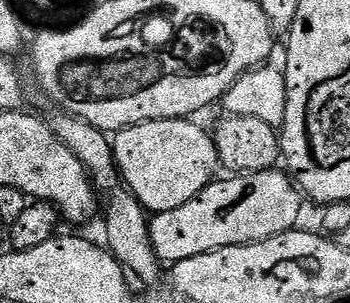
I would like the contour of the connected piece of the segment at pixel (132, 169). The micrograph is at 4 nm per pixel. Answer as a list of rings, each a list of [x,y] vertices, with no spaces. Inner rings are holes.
[[[162,118],[161,120],[153,120],[152,122],[142,122],[136,126],[126,126],[125,129],[118,131],[114,135],[113,145],[115,148],[115,164],[119,168],[122,181],[125,183],[126,189],[130,190],[138,202],[141,203],[144,210],[150,212],[152,215],[164,214],[173,208],[181,208],[181,204],[189,204],[189,200],[193,200],[198,194],[207,187],[211,181],[216,177],[215,170],[220,169],[219,164],[219,149],[215,146],[214,137],[210,133],[207,134],[201,127],[195,123],[195,120],[188,120],[185,118]]]

